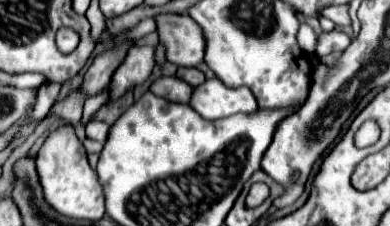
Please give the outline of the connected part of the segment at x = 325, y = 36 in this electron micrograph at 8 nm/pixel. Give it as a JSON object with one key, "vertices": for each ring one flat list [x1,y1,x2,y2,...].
{"vertices":[[333,29,329,33,321,33,317,39,317,57,323,57,331,51,345,51,351,43,351,37,339,29]]}

